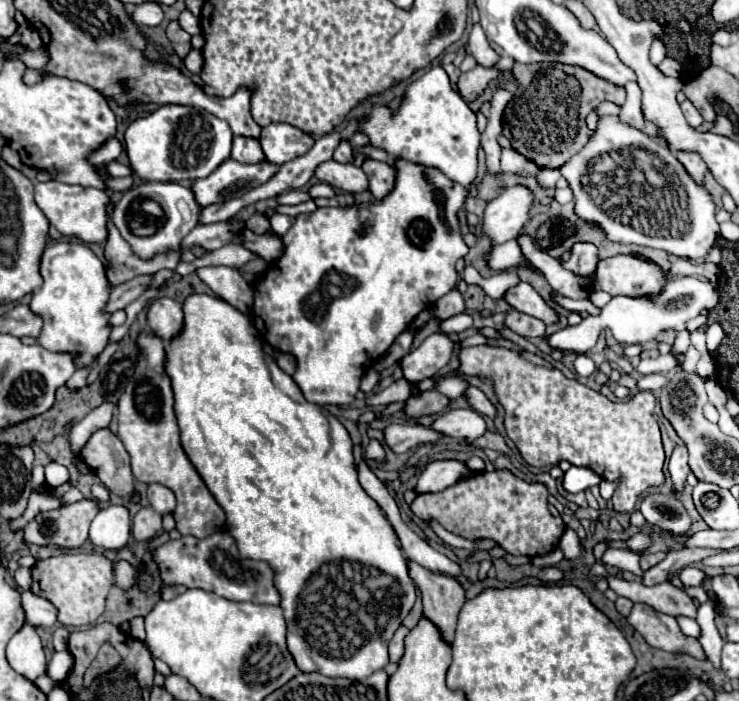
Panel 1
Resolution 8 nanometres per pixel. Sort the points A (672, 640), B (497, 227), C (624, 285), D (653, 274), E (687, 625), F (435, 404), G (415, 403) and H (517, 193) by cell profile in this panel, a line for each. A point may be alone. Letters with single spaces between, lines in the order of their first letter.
A
B H
C D
E
F G

